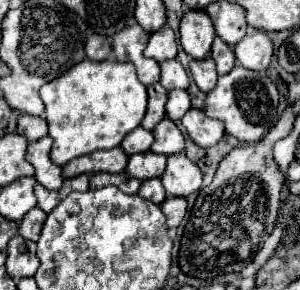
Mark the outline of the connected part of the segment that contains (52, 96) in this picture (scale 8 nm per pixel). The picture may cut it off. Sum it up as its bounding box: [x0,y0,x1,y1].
[40,58,146,166]

